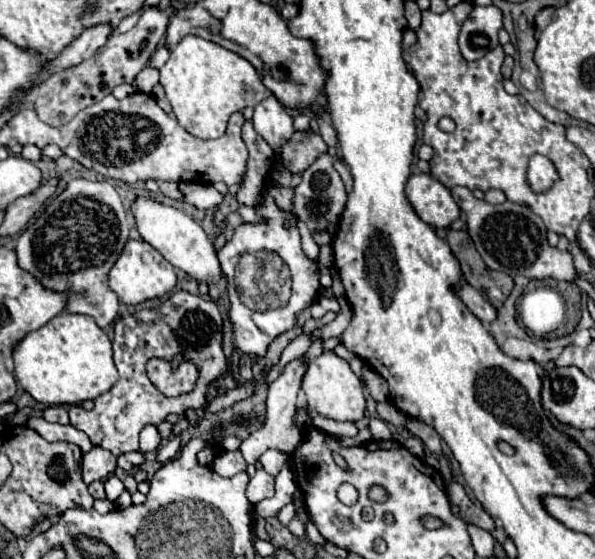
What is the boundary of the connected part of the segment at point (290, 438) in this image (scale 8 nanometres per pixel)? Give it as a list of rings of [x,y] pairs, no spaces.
[[[296,359],[296,361],[290,361],[280,377],[268,387],[268,397],[266,397],[266,419],[264,423],[260,425],[260,429],[252,431],[248,435],[248,439],[242,441],[240,445],[240,453],[244,455],[246,463],[248,465],[256,465],[258,459],[262,457],[262,453],[266,453],[268,449],[280,449],[284,453],[292,453],[296,449],[296,445],[300,443],[302,435],[300,435],[300,429],[296,427],[296,399],[298,399],[298,391],[300,391],[300,385],[302,385],[302,377],[304,377],[304,367],[302,367],[302,359]]]

